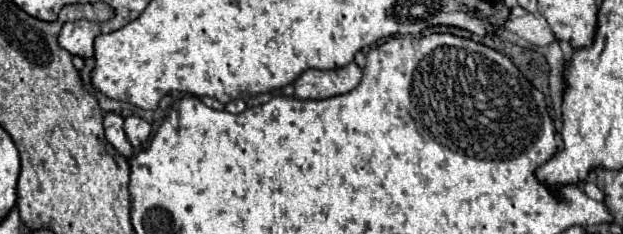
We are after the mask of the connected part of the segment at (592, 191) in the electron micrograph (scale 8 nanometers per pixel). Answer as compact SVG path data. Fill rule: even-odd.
M592 177L582 185L582 189L584 189L584 193L586 193L588 197L592 197L594 201L604 201L604 197L606 197L606 195L604 195L604 191L596 185L596 181L594 181Z

